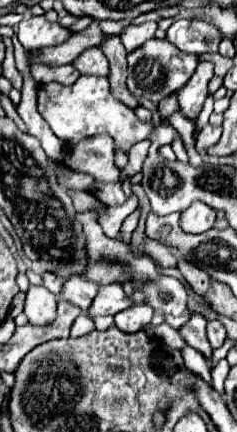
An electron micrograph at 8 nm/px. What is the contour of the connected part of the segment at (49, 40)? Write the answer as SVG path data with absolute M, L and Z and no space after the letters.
M26 16L16 28L16 36L26 52L34 52L38 48L62 44L70 32L58 22L50 24L44 16Z

